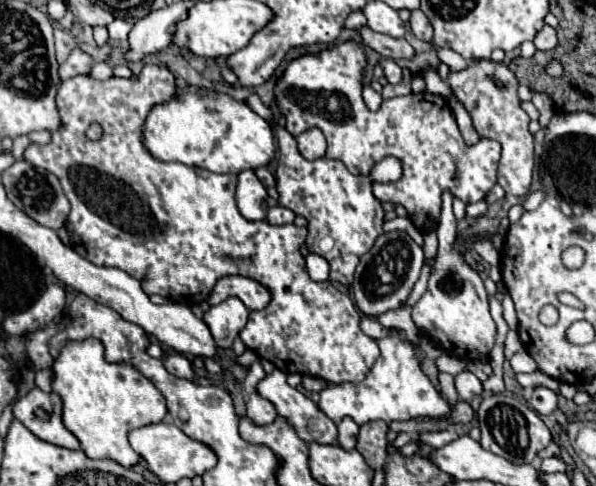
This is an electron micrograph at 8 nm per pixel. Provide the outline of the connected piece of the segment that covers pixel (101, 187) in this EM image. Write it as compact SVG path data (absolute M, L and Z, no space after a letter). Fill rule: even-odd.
M159 65L143 67L137 81L119 77L97 81L91 75L77 75L61 83L57 109L63 119L63 127L51 137L49 145L31 145L25 151L25 161L53 173L61 181L63 193L71 203L71 213L65 221L71 247L93 265L117 267L139 279L141 289L147 295L157 293L169 301L189 307L207 301L217 279L225 275L247 275L257 279L271 289L273 301L265 309L249 315L249 323L239 335L249 349L271 361L283 373L313 375L325 379L327 383L363 381L371 363L379 357L377 341L361 331L359 311L345 293L337 291L329 281L317 283L309 277L305 259L299 253L307 237L307 227L277 227L267 221L247 221L235 205L235 175L217 175L201 167L163 163L147 151L143 143L143 123L155 105L169 101L177 93L175 89L173 73ZM91 123L99 123L103 127L103 137L99 141L85 139L85 131Z

